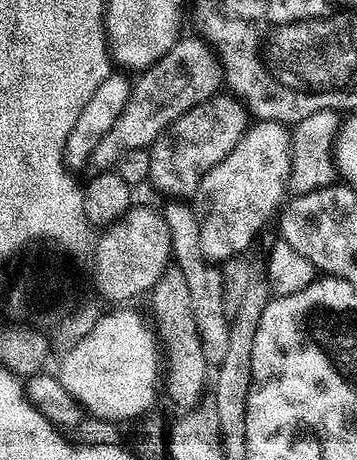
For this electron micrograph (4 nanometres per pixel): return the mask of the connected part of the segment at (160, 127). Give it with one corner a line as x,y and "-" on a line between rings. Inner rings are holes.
183,35
164,58
145,69
138,81
133,81
130,97
120,118
116,118
116,126
108,130
90,155
89,167
94,172
111,171
126,148
153,144
169,124
176,122
176,118
223,91
224,71
217,51
205,40
194,36

